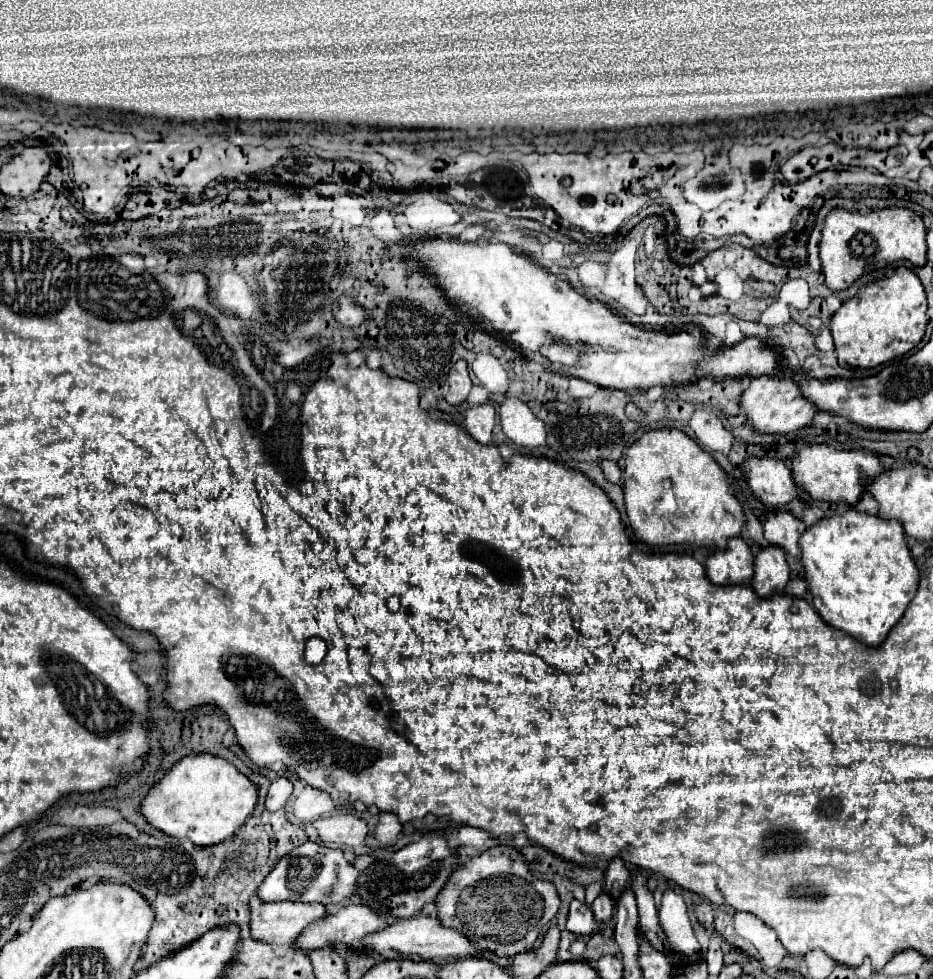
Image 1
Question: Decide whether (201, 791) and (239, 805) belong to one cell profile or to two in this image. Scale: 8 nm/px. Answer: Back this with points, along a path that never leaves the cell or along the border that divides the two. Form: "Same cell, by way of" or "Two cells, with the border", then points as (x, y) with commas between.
Same cell, by way of (219, 803)

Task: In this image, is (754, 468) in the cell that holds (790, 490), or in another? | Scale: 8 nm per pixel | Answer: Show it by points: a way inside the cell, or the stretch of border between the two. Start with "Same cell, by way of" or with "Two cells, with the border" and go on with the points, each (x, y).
Same cell, by way of (783, 489), (771, 475)

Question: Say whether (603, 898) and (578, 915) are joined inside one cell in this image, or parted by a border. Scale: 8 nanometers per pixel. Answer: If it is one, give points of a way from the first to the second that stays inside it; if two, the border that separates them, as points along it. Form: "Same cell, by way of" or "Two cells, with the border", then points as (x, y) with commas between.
Two cells, with the border (591, 906), (594, 917), (596, 918), (597, 922), (604, 922), (608, 919), (614, 918)

